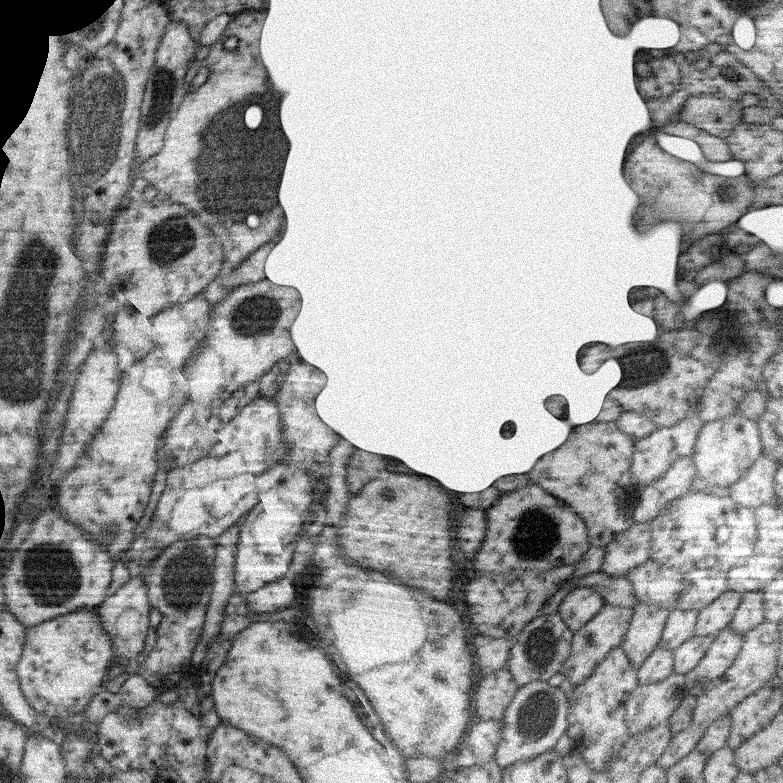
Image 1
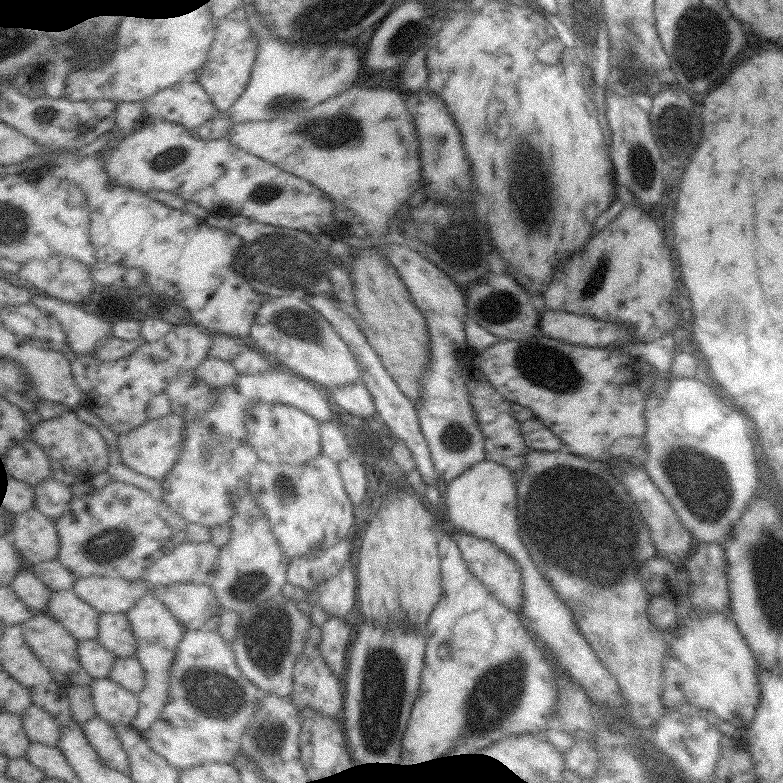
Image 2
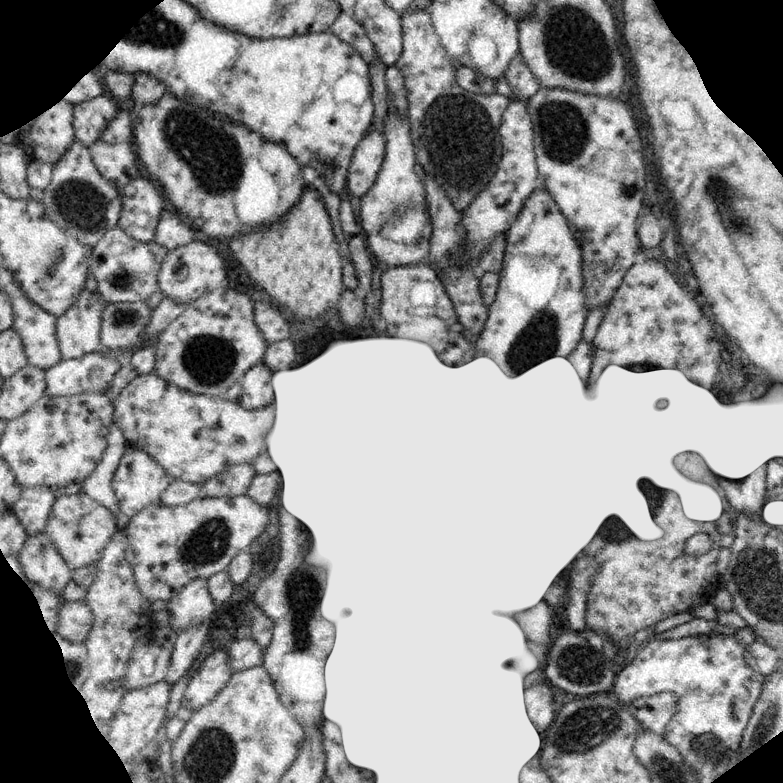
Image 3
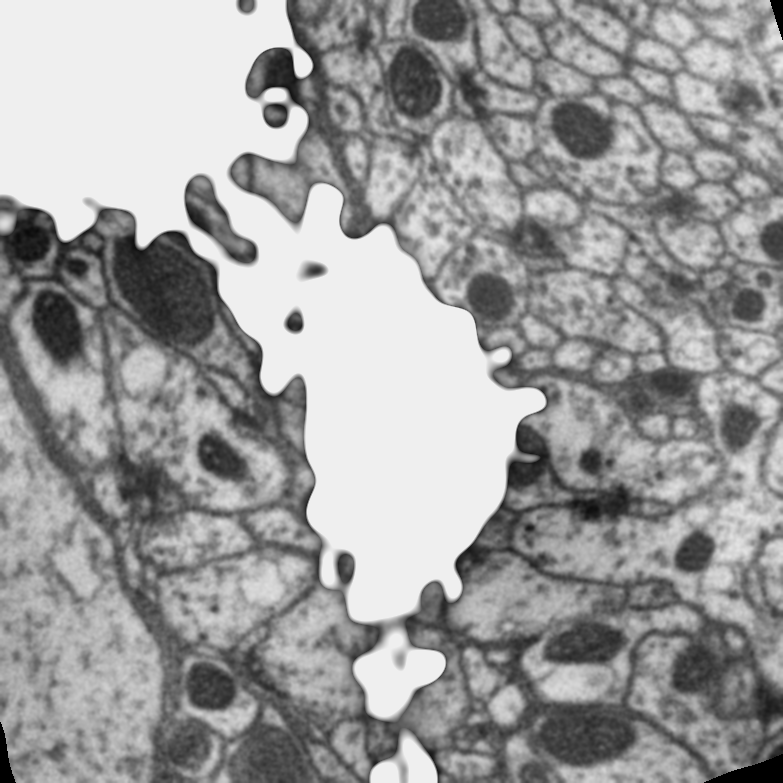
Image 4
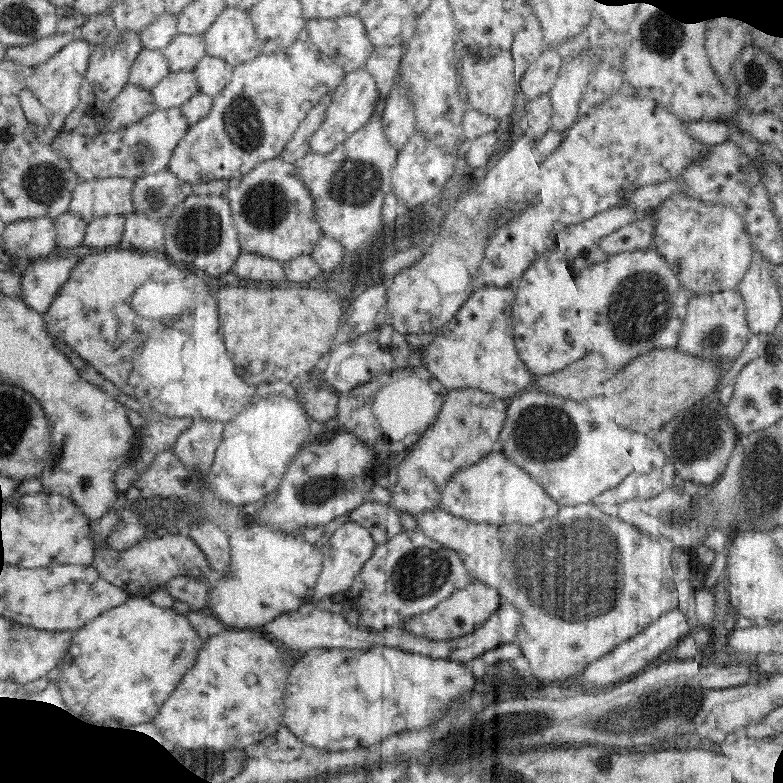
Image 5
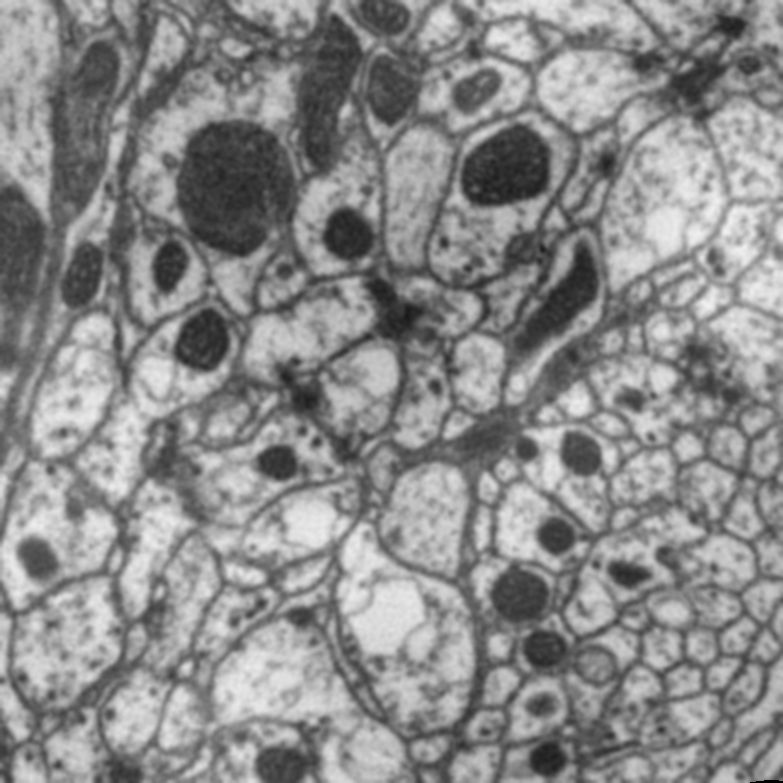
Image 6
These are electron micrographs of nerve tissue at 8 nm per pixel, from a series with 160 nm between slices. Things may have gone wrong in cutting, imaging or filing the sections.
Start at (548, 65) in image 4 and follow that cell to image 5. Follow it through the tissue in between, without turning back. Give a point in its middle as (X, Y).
(231, 36)

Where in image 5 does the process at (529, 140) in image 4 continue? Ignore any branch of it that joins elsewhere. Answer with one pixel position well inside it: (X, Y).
(211, 74)

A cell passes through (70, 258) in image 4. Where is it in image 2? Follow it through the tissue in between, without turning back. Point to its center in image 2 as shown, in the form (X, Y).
(670, 538)

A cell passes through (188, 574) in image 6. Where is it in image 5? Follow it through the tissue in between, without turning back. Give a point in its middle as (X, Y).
(150, 563)

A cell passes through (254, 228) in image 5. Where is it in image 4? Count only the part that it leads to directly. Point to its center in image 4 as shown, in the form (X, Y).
(434, 216)

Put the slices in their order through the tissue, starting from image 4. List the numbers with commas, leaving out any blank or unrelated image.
4, 2, 3, 1, 6, 5

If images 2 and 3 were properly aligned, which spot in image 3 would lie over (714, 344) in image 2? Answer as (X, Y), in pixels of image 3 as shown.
(678, 225)

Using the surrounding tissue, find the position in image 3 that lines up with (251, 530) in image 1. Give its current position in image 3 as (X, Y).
(424, 214)

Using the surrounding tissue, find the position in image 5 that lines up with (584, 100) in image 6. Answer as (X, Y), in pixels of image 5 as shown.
(707, 236)

